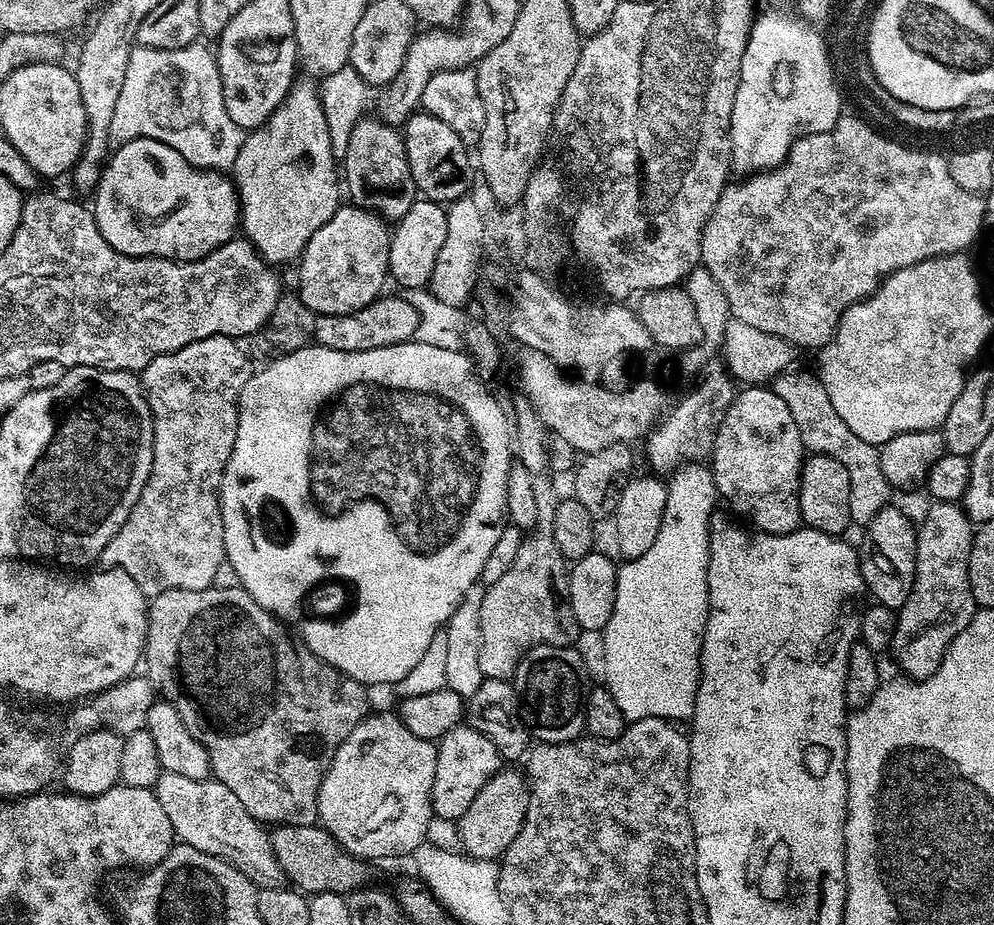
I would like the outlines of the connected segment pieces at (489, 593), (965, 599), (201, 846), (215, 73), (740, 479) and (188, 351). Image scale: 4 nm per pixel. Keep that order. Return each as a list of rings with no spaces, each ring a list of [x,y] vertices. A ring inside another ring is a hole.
[[[523,398],[517,399],[516,420],[514,416],[514,452],[520,455],[519,467],[528,475],[528,488],[532,491],[534,506],[536,507],[535,531],[525,535],[518,546],[518,554],[514,554],[514,562],[498,582],[487,585],[484,589],[482,606],[480,607],[480,621],[482,622],[482,644],[478,646],[478,666],[482,666],[485,680],[511,681],[516,674],[516,667],[521,658],[539,644],[549,644],[566,648],[575,645],[576,639],[582,636],[578,622],[570,610],[567,599],[562,598],[552,587],[555,586],[555,576],[565,571],[566,561],[561,556],[558,546],[550,535],[552,531],[551,516],[558,503],[558,495],[552,489],[552,480],[548,477],[548,448],[544,445],[546,429],[542,418],[532,408],[532,403]]]
[[[936,502],[931,506],[933,508],[925,514],[924,521],[919,521],[916,530],[916,573],[906,602],[898,609],[890,649],[890,656],[896,659],[897,666],[904,671],[901,673],[913,680],[925,680],[927,676],[936,672],[950,642],[954,642],[959,632],[966,630],[966,626],[978,610],[976,599],[970,590],[970,550],[974,525],[959,503]]]
[[[161,771],[154,791],[158,802],[162,802],[162,810],[166,810],[166,818],[170,818],[172,835],[179,843],[194,846],[194,850],[202,850],[202,854],[222,858],[254,882],[259,881],[259,876],[277,871],[272,841],[265,825],[252,817],[220,780],[195,780]]]
[[[197,42],[178,50],[133,47],[126,69],[126,82],[123,83],[118,102],[115,103],[110,134],[117,145],[138,138],[154,138],[178,150],[178,154],[182,154],[182,158],[186,158],[186,162],[196,168],[228,170],[238,158],[238,150],[242,150],[246,132],[238,126],[238,122],[231,120],[230,114],[226,114],[222,78],[216,65],[215,51],[209,45],[207,48],[203,42]]]
[[[748,386],[737,391],[732,404],[724,415],[716,430],[716,440],[712,443],[710,471],[712,480],[721,501],[724,500],[740,516],[749,520],[753,529],[761,532],[773,532],[781,536],[794,532],[801,527],[800,518],[800,465],[806,459],[806,449],[798,425],[790,414],[786,402],[768,386]]]
[[[230,336],[202,338],[190,346],[182,346],[182,350],[154,358],[154,362],[147,364],[144,371],[139,373],[140,387],[144,389],[144,397],[152,415],[152,429],[154,430],[152,473],[148,475],[146,486],[142,486],[142,494],[138,494],[138,502],[134,502],[134,510],[130,510],[130,518],[126,518],[122,530],[118,530],[118,534],[114,534],[114,538],[110,538],[110,542],[106,542],[106,550],[102,550],[98,564],[101,569],[120,568],[126,574],[130,574],[130,578],[134,578],[134,582],[138,582],[138,586],[144,591],[145,597],[151,598],[166,590],[202,590],[213,587],[217,583],[216,575],[219,574],[220,567],[222,569],[225,567],[224,527],[220,513],[220,483],[222,474],[226,470],[226,462],[230,462],[230,450],[234,450],[234,438],[238,434],[240,395],[250,375],[248,360],[244,357],[243,350],[236,344],[239,343]]]

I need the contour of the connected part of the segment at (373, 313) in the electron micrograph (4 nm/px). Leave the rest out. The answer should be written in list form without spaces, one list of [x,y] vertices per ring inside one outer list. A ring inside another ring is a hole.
[[[381,295],[380,299],[370,302],[354,314],[330,314],[316,316],[312,340],[321,348],[330,350],[378,350],[382,346],[394,346],[411,341],[418,330],[418,310],[414,310],[411,299],[400,296]]]

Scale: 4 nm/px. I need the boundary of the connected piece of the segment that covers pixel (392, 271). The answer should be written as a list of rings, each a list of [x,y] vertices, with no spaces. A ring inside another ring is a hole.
[[[417,198],[410,210],[406,210],[406,214],[402,214],[402,218],[395,221],[390,232],[392,241],[388,251],[388,275],[391,283],[401,284],[407,290],[428,288],[434,274],[434,262],[442,250],[442,242],[446,242],[447,217],[445,205]]]

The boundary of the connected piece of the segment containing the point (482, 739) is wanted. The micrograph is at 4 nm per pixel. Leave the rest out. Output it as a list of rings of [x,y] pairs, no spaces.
[[[466,722],[455,724],[436,744],[432,787],[432,811],[435,819],[459,821],[460,816],[470,810],[470,802],[478,798],[478,790],[482,790],[488,779],[501,771],[501,768],[500,751],[496,749],[494,742],[490,742],[490,738],[486,738],[486,734],[478,734],[478,730],[474,730]]]

